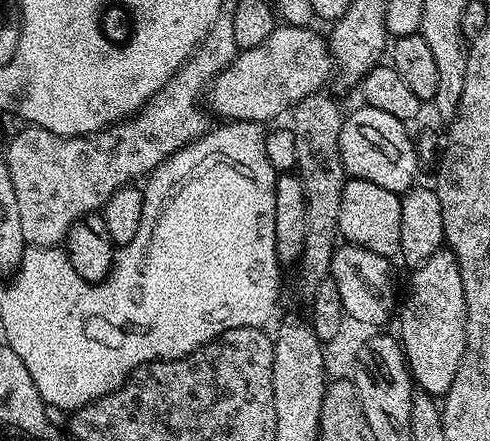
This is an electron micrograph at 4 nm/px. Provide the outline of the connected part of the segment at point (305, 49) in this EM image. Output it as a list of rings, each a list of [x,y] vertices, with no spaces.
[[[283,24],[261,42],[261,46],[244,48],[235,61],[221,70],[211,81],[205,104],[212,113],[223,116],[224,121],[248,120],[266,125],[279,115],[300,104],[306,96],[324,91],[327,79],[333,76],[331,50],[326,39],[315,33],[314,27],[298,28]]]

